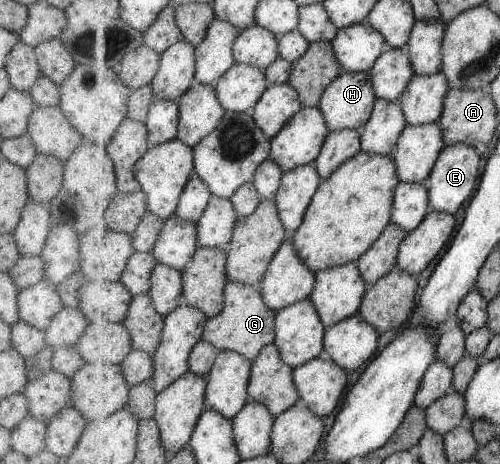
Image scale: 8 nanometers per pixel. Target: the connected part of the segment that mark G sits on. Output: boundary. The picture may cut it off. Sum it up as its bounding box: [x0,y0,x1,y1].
[204,281,275,361]

